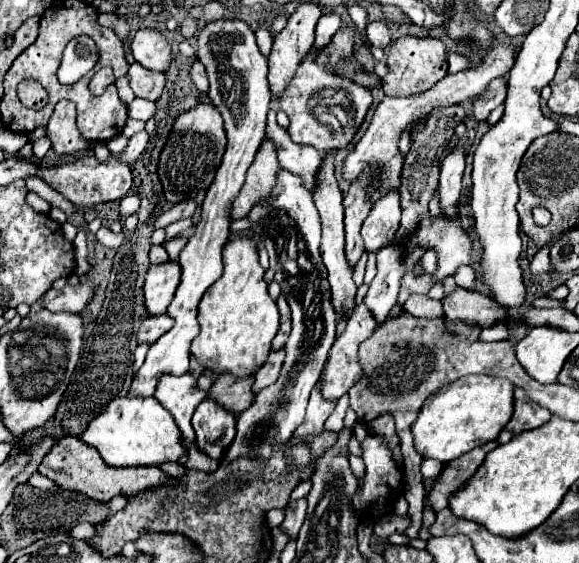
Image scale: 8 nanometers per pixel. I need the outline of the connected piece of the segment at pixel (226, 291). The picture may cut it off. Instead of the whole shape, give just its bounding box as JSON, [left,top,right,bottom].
[192,236,278,378]

